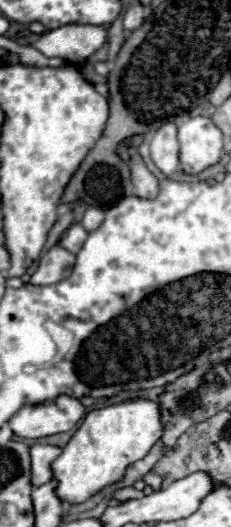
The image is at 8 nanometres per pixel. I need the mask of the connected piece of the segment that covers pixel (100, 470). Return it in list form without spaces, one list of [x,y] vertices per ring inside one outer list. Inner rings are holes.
[[[136,399],[90,411],[68,445],[62,449],[62,455],[52,463],[54,481],[58,483],[54,489],[58,499],[68,505],[88,501],[104,487],[120,481],[128,465],[142,459],[160,437],[160,407],[154,401]]]

